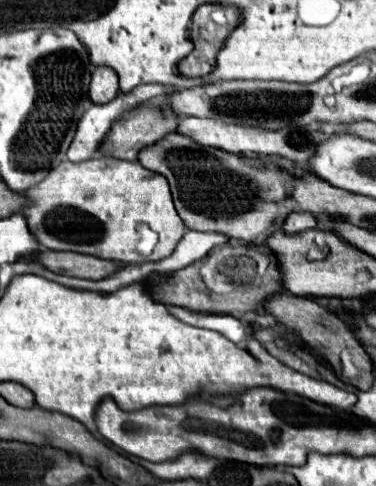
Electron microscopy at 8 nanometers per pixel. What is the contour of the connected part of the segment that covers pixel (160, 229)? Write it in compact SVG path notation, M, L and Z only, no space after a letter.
M96 157L80 163L64 161L24 195L30 199L24 215L34 237L40 239L42 247L54 251L76 251L100 259L140 265L168 257L186 231L186 225L180 221L174 209L166 177L144 169L140 163L110 161L108 157Z

